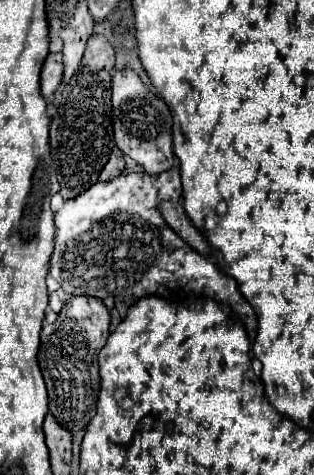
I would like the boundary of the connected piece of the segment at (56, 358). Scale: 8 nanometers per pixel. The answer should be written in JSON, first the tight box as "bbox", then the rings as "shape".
{"bbox":[38,297,110,431],"shape":[[[72,297],[64,305],[54,325],[42,329],[42,343],[38,351],[38,363],[48,387],[50,415],[58,425],[68,431],[84,431],[90,419],[96,415],[96,401],[100,393],[98,353],[106,345],[110,335],[110,313],[96,297]]]}

